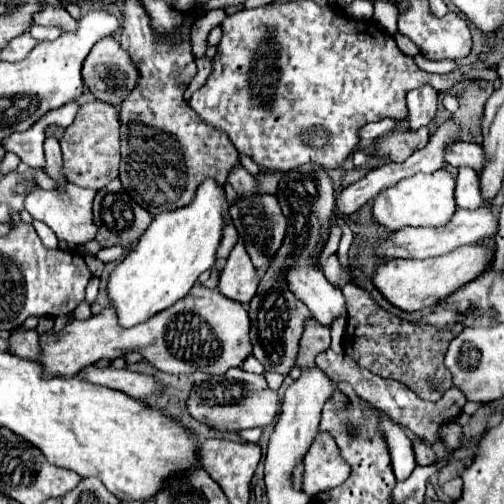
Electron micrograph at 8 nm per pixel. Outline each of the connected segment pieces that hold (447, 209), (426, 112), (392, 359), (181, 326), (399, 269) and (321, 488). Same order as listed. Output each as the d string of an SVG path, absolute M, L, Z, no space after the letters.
M437 169L435 173L417 173L409 179L379 193L373 201L373 219L391 229L399 231L403 227L441 227L455 215L455 177L447 169Z
M423 85L407 93L407 123L411 131L429 125L437 111L437 99L439 93L431 85Z
M347 283L343 287L343 295L347 299L347 327L343 337L345 355L357 361L361 367L369 369L371 373L395 379L407 385L415 395L437 401L443 393L451 387L451 373L443 365L447 345L453 337L463 331L461 323L451 325L449 329L435 329L433 325L419 325L413 321L405 321L377 305L369 291L357 287L355 283Z
M195 283L187 297L131 329L121 329L117 313L113 305L109 305L99 315L93 315L87 321L73 319L57 335L49 331L39 339L43 349L43 357L39 361L47 377L71 377L99 359L117 359L133 351L141 353L145 361L165 373L193 375L195 371L203 371L211 375L223 375L227 369L239 367L251 353L249 313L243 303L231 301L217 289L207 289L199 283Z
M465 245L457 247L455 251L441 255L441 257L429 257L429 259L389 259L383 263L373 283L375 287L399 309L403 311L417 311L425 307L435 307L439 301L455 293L459 287L471 283L471 279L485 273L485 269L491 265L493 259L493 247L485 245Z
M319 431L305 455L303 491L311 497L327 493L347 481L349 465L339 455L335 439L327 431Z

